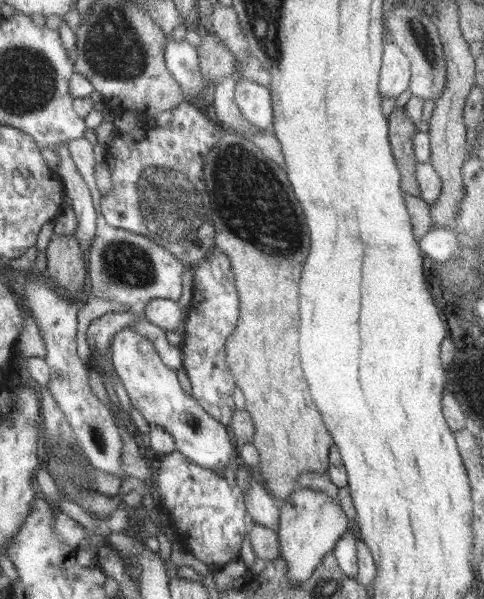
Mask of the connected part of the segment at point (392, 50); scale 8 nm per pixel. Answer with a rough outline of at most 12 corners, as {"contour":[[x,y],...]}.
{"contour":[[393,39],[385,46],[381,96],[409,89],[411,64]]}

